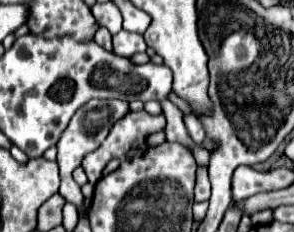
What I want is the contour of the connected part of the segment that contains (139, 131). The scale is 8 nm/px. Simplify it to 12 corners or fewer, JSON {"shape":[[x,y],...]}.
{"shape":[[127,112],[97,150],[83,158],[89,182],[137,138],[165,128],[163,114]]}

